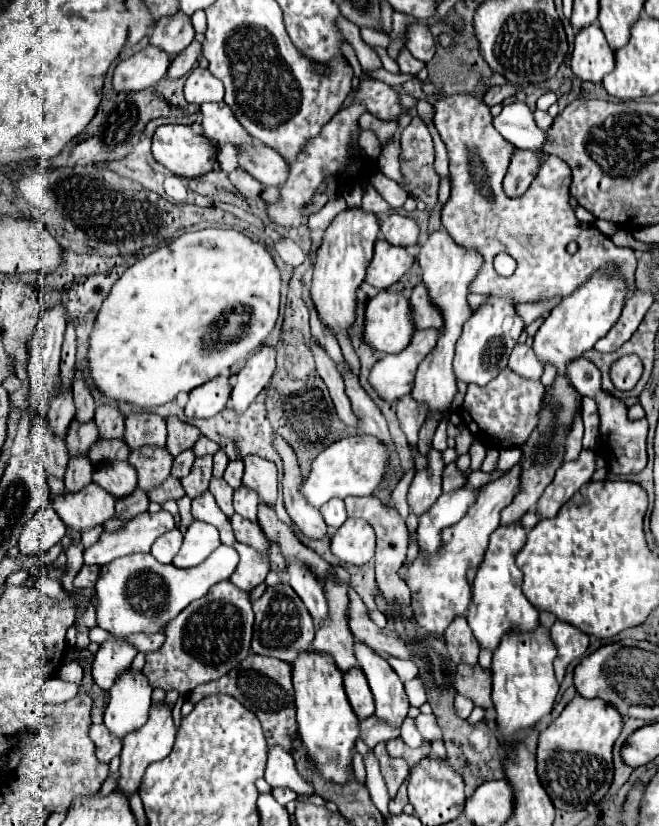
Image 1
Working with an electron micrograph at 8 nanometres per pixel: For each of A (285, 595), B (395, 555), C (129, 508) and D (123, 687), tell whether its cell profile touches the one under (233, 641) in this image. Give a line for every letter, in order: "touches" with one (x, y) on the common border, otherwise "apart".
A: touches (252, 625)
B: apart
C: apart
D: touches (146, 679)

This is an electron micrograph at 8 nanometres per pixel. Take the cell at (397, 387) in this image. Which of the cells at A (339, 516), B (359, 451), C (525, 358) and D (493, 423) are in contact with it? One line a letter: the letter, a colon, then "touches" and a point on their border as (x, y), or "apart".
A: apart
B: apart
C: apart
D: apart

